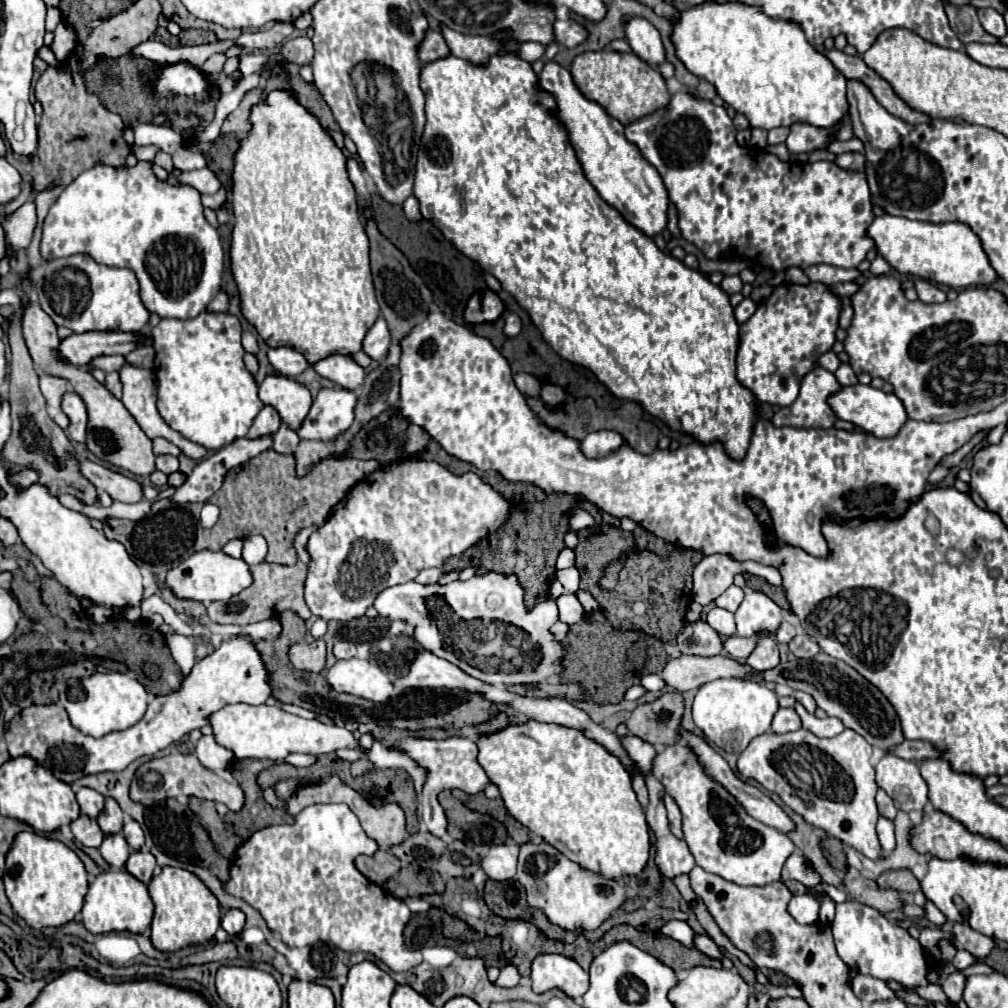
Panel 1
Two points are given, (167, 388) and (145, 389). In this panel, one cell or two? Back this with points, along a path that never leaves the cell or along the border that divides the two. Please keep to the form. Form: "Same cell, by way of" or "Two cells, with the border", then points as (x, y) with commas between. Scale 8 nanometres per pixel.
Two cells, with the border (152, 369), (156, 379), (157, 407), (160, 416), (164, 418), (166, 424), (172, 430), (176, 430), (176, 432), (179, 432), (184, 438), (188, 439)

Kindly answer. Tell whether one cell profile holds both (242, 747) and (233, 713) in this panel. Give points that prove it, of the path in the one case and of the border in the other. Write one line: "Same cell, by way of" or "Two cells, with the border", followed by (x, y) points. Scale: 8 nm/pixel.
Same cell, by way of (246, 728)

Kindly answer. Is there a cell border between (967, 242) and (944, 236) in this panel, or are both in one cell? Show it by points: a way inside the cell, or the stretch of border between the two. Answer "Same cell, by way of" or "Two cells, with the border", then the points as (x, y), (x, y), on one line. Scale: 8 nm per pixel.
Same cell, by way of (945, 240)

